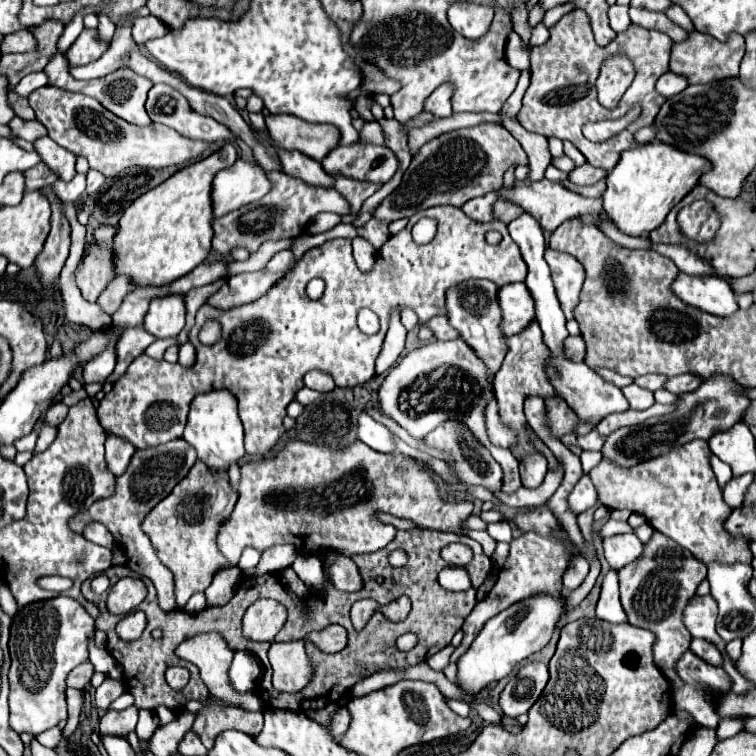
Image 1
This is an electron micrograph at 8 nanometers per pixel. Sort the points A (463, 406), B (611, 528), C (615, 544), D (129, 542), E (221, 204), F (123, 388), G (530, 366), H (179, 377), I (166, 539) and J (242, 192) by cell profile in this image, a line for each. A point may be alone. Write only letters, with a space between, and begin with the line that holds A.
A
B
C
D
E J
F H
G
I

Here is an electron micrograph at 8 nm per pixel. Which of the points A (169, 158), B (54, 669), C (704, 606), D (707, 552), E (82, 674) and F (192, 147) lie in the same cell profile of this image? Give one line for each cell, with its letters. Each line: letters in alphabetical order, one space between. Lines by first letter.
A F
B
C
D
E

